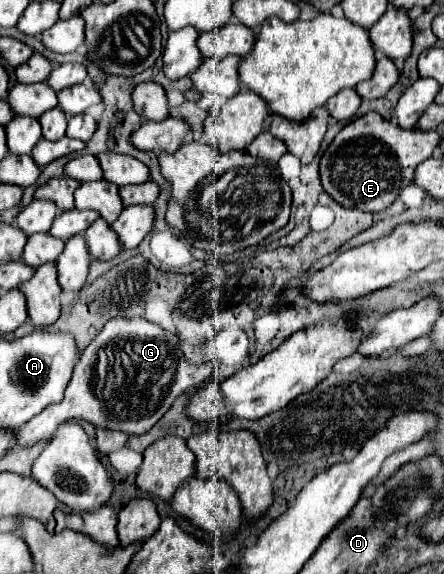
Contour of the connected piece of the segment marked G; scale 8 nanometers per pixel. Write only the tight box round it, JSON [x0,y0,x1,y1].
[17,318,207,446]

